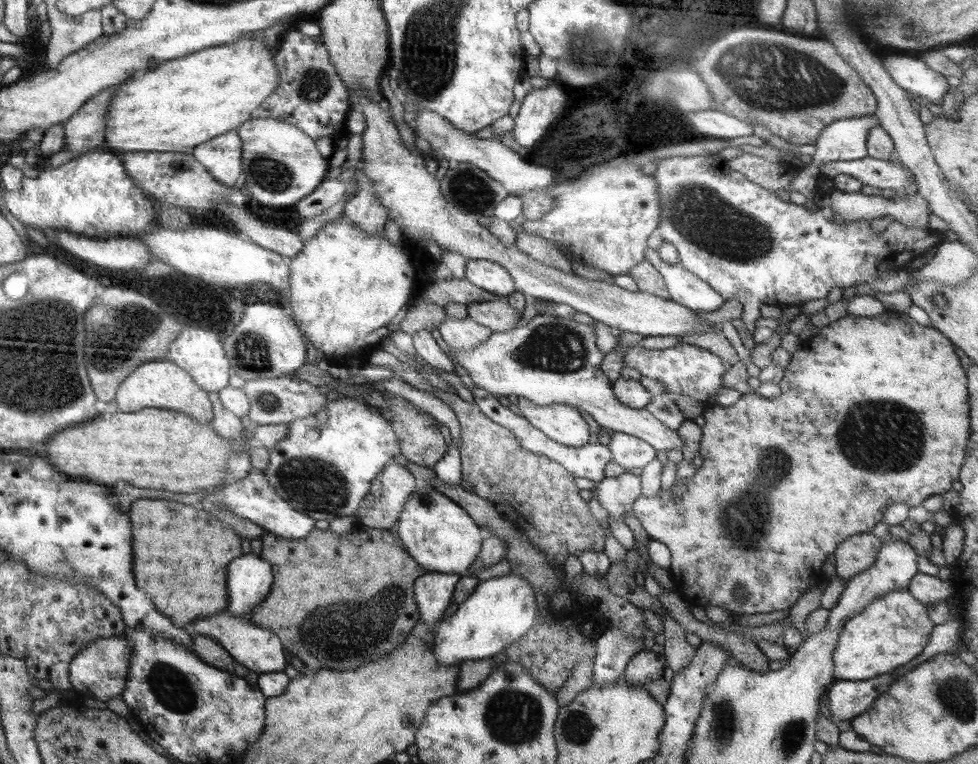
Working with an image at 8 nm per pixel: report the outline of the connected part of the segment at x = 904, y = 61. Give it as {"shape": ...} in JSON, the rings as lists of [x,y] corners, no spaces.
{"shape":[[[892,54],[881,58],[881,63],[887,74],[900,88],[927,98],[929,103],[939,106],[942,104],[950,85],[946,76],[928,68],[922,59]]]}

